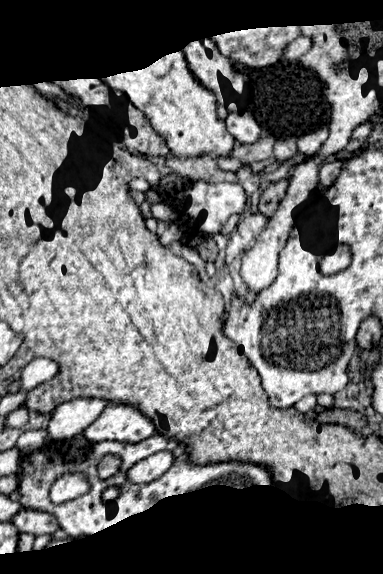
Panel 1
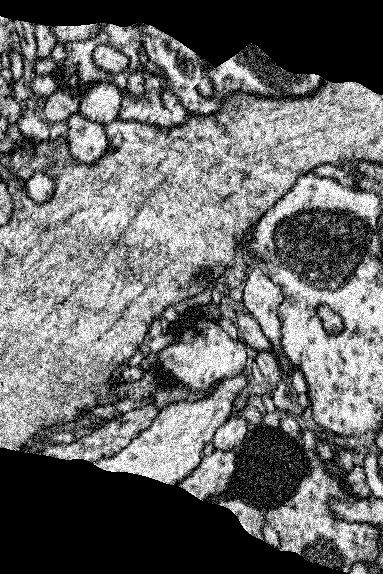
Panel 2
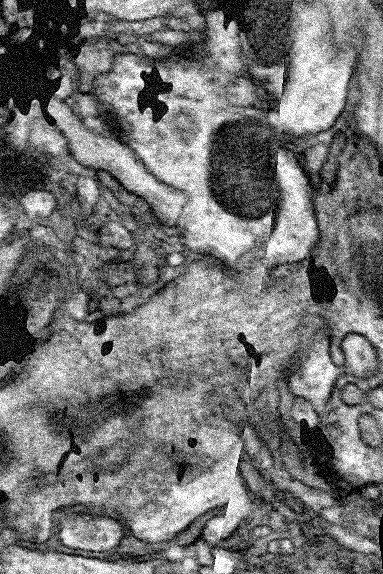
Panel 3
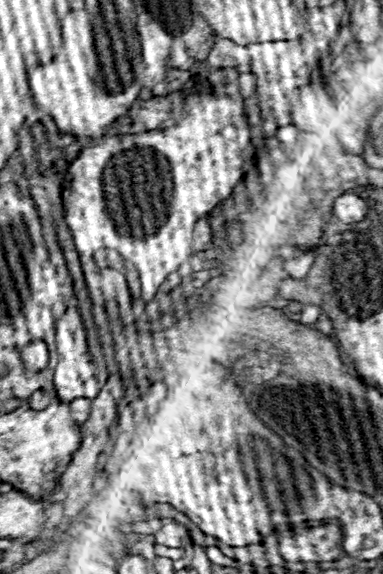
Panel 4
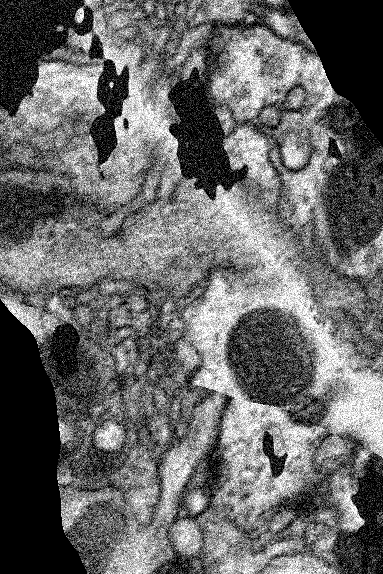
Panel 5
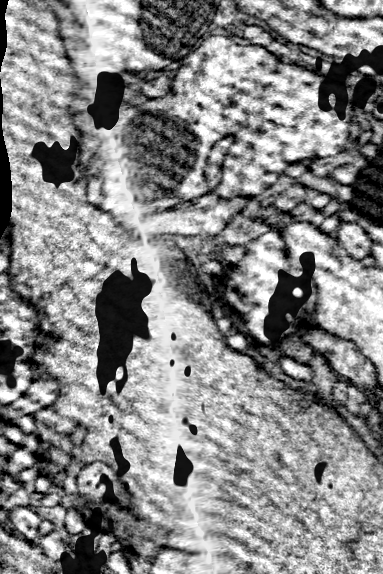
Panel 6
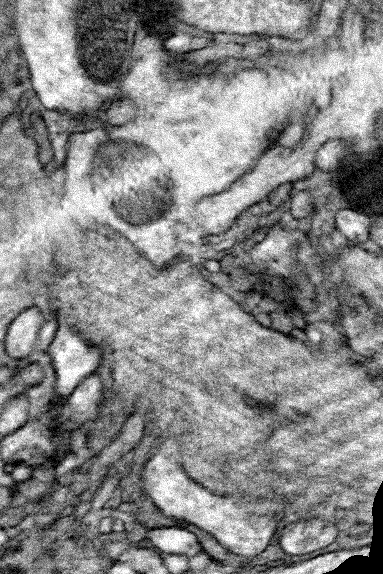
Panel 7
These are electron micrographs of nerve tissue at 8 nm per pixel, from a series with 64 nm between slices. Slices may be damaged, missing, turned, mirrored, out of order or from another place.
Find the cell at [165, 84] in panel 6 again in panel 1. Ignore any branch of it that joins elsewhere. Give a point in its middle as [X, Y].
[368, 331]

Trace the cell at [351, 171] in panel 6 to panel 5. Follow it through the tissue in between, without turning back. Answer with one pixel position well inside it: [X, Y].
[141, 501]

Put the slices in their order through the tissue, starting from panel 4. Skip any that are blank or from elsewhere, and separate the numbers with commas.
4, 5, 3, 7, 1, 2, 6

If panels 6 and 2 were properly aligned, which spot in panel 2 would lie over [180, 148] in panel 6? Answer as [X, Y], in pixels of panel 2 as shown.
[327, 267]

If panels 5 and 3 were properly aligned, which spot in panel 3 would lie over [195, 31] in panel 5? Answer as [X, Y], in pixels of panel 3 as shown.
[319, 503]

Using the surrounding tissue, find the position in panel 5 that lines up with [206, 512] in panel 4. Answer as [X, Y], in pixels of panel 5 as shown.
[61, 80]

